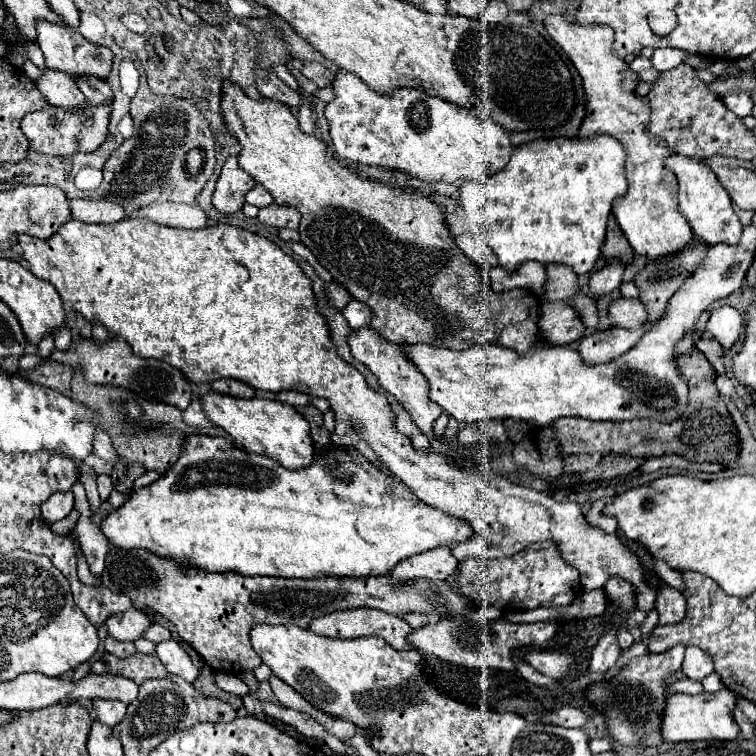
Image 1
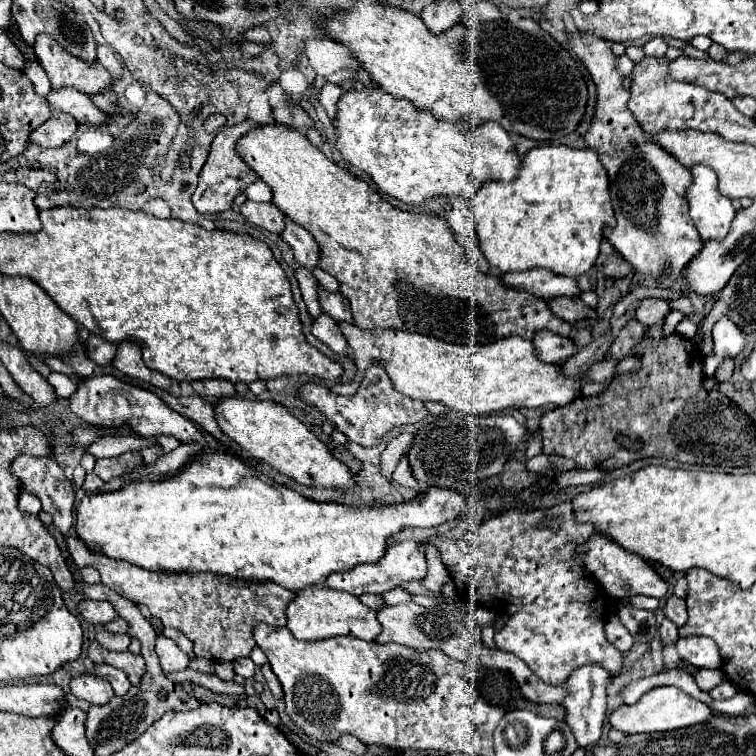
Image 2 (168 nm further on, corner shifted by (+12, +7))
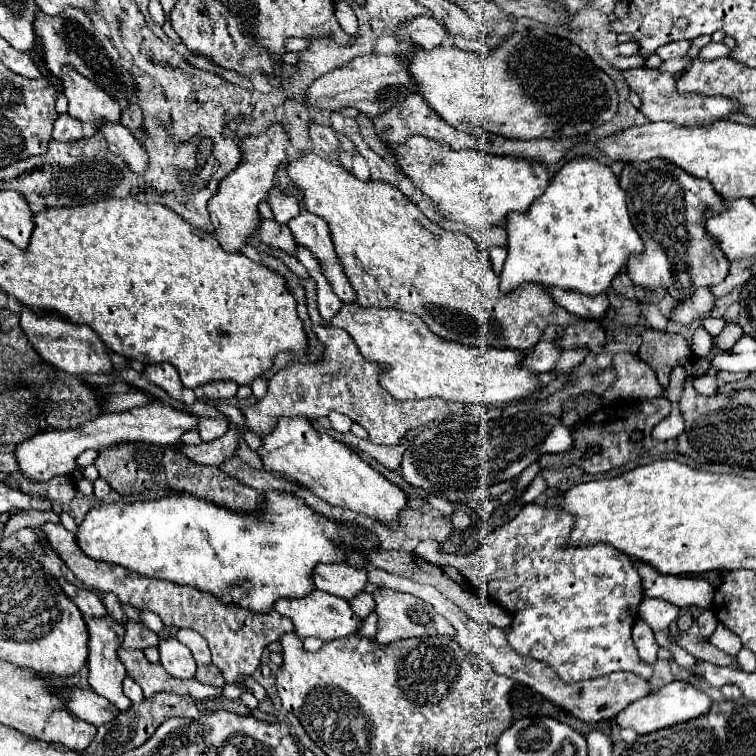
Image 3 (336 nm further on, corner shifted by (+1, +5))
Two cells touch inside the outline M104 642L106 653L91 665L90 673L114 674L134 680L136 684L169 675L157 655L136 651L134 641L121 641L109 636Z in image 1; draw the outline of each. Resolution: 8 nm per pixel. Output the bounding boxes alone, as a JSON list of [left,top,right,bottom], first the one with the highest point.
[[105,635,136,658],[89,651,169,685]]

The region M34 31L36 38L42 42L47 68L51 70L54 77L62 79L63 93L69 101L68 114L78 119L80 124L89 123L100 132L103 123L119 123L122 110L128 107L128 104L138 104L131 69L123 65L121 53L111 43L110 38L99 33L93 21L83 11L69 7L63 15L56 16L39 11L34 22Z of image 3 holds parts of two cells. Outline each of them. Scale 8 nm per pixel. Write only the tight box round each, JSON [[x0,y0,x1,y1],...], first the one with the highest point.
[[34,7,138,108],[62,67,122,132]]

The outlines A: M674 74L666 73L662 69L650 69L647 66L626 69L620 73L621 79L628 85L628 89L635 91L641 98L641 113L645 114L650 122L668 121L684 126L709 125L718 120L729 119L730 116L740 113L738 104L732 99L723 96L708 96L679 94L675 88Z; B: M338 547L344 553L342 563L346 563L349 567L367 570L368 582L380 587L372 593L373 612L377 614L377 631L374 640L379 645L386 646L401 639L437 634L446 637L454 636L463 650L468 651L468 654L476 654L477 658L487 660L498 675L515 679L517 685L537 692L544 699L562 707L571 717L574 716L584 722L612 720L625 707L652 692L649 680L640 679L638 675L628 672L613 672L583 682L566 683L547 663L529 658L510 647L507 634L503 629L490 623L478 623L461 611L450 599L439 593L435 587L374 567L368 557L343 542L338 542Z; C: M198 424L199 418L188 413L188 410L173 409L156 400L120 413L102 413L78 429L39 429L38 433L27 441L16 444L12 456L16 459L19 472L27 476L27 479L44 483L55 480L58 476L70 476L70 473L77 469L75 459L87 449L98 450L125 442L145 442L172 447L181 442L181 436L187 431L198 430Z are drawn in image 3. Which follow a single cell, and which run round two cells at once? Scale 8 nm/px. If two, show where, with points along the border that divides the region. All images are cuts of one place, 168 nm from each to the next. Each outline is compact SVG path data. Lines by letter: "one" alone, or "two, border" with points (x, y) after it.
A: one
B: two, border (380, 587), (386, 586), (422, 598), (453, 627), (454, 635)
C: one

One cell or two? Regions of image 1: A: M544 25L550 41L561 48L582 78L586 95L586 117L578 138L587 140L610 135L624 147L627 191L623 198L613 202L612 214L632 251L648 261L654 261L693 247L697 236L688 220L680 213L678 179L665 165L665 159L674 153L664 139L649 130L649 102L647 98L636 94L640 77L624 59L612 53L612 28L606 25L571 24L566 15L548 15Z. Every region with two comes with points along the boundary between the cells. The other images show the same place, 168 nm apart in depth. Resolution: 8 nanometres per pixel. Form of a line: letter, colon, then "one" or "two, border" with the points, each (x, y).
A: one

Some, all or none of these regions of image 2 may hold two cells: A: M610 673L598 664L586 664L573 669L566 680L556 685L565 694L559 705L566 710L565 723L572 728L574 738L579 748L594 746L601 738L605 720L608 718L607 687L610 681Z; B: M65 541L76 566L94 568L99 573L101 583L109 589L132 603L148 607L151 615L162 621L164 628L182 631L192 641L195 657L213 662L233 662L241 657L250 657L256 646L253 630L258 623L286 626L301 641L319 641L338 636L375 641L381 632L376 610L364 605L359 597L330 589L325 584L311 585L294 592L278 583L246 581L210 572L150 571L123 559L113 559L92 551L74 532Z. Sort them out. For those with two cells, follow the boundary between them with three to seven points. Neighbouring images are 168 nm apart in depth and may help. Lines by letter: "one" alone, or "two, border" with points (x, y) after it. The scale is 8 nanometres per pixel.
A: one
B: two, border (297, 592), (287, 605), (285, 611), (286, 625)

